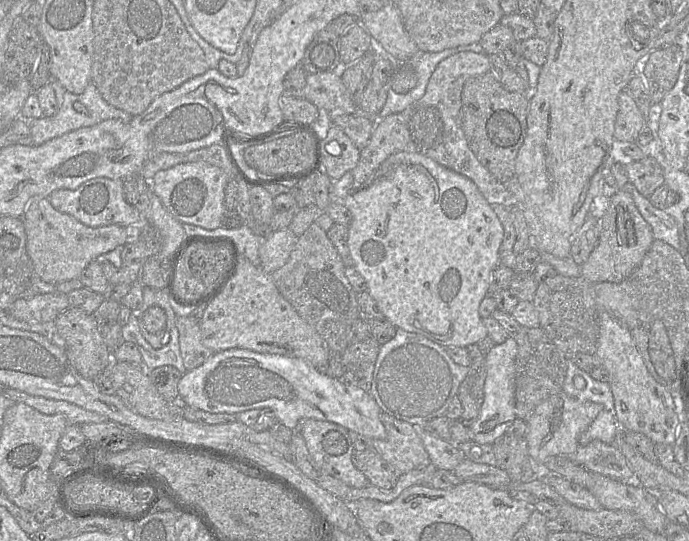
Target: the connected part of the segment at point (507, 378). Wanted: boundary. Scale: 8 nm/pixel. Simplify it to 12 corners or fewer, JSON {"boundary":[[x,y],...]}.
{"boundary":[[517,344],[485,356],[484,400],[469,440],[493,444],[515,413]]}

